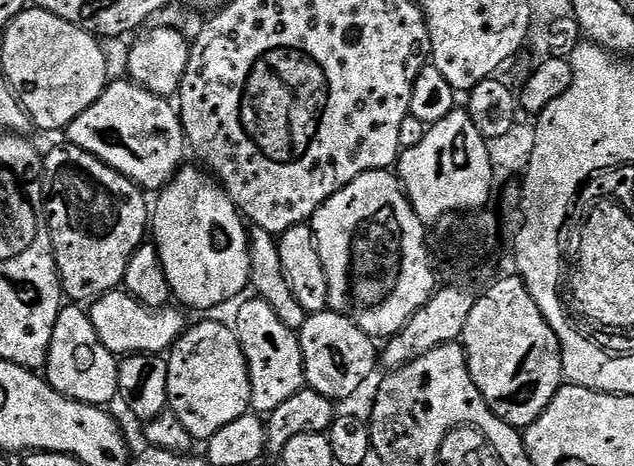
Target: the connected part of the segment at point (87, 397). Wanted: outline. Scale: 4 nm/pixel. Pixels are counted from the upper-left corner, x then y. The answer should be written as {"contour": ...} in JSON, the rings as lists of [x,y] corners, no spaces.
{"contour":[[[81,305],[62,306],[51,333],[49,359],[43,368],[44,378],[48,379],[49,384],[77,403],[109,405],[105,403],[118,398],[118,362],[118,356],[108,351],[103,341],[99,341],[99,333],[95,333],[95,325],[91,325],[88,310]]]}

